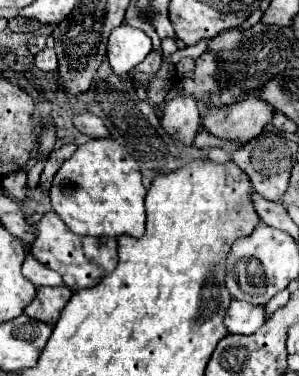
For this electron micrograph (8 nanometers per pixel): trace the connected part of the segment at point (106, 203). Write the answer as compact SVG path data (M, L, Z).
M94 138L78 146L74 156L64 160L62 168L56 172L52 186L50 186L52 210L64 220L64 224L72 232L90 234L90 236L114 236L116 238L122 234L130 234L134 238L140 238L144 234L144 224L146 224L144 194L146 194L146 186L142 182L142 174L140 174L136 160L114 138Z

